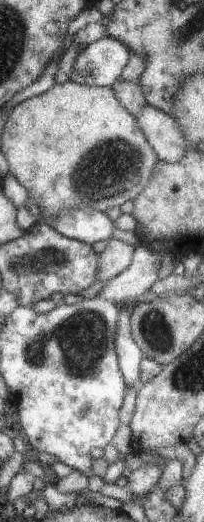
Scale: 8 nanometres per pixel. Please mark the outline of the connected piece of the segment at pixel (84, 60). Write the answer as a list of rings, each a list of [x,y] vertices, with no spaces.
[[[107,36],[98,38],[79,48],[67,78],[80,85],[110,87],[130,54],[121,41]]]

